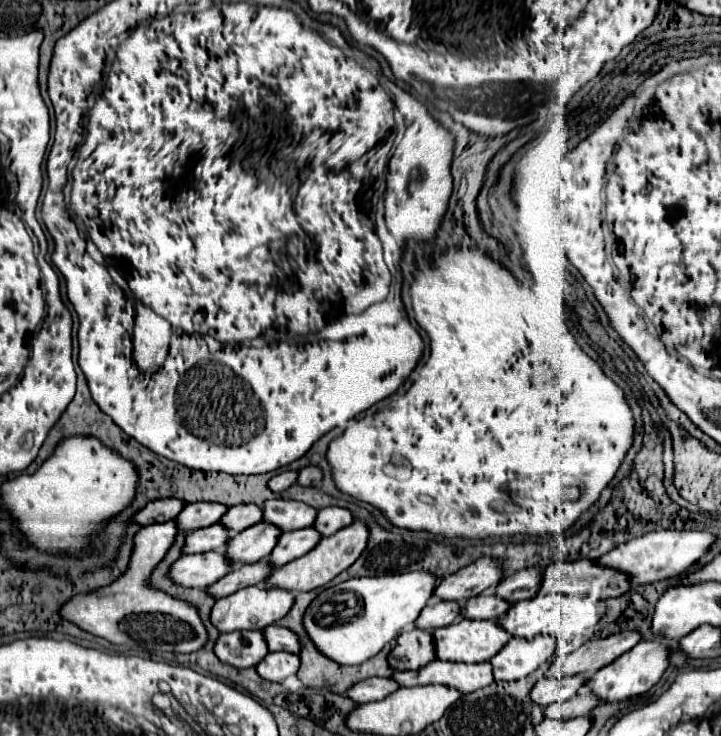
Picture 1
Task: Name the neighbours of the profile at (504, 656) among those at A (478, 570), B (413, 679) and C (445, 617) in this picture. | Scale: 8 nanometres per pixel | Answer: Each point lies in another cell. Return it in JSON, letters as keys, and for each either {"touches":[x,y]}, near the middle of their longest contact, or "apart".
{"A":"apart","B":{"touches":[491,669]},"C":"apart"}

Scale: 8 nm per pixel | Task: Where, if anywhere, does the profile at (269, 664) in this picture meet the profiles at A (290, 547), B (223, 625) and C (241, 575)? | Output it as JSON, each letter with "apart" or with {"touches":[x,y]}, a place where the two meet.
{"A":"apart","B":"apart","C":"apart"}

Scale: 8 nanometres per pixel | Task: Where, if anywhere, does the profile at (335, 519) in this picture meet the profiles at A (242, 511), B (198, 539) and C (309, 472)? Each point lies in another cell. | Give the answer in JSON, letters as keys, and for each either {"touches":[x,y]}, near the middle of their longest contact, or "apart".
{"A":"apart","B":"apart","C":"apart"}

